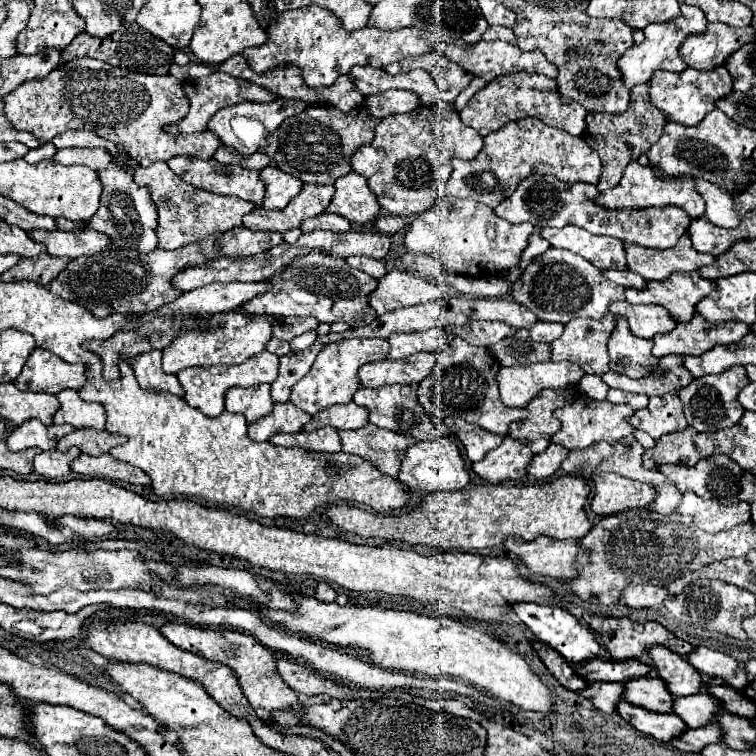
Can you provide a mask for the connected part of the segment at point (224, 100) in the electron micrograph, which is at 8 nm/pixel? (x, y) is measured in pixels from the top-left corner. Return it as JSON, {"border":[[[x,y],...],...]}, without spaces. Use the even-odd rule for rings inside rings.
{"border":[[[214,72],[206,78],[190,78],[190,80],[184,80],[184,92],[190,100],[190,112],[174,126],[166,126],[166,132],[168,134],[196,134],[196,132],[204,132],[206,130],[206,124],[208,120],[224,106],[234,106],[238,102],[270,102],[270,100],[276,100],[278,96],[272,94],[270,90],[258,86],[258,84],[252,84],[244,78],[236,78],[236,76],[230,76],[230,74],[224,74],[224,72]]]}

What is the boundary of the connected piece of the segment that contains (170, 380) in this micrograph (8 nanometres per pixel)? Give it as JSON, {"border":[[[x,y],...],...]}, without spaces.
{"border":[[[150,350],[144,354],[138,354],[132,362],[134,374],[138,378],[138,384],[142,388],[154,388],[154,390],[164,390],[176,396],[182,396],[182,384],[174,374],[166,374],[162,370],[162,350]]]}

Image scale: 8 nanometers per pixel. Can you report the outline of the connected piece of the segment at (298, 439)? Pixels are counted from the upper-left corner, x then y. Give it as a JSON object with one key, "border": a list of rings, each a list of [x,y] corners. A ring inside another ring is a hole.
{"border":[[[332,426],[320,428],[316,432],[274,434],[270,442],[276,446],[284,446],[284,448],[304,448],[304,450],[314,450],[314,452],[338,452],[342,446],[338,430]]]}

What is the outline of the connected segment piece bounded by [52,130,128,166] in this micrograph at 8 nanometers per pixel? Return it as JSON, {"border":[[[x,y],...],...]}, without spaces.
{"border":[[[66,130],[66,132],[58,134],[58,136],[54,136],[52,144],[54,144],[56,148],[70,148],[70,146],[82,146],[82,148],[90,149],[106,148],[108,152],[114,152],[114,160],[118,160],[122,166],[128,166],[126,156],[118,154],[118,148],[116,148],[112,142],[108,142],[108,140],[100,138],[100,136],[96,136],[94,132],[84,132],[84,130]]]}

